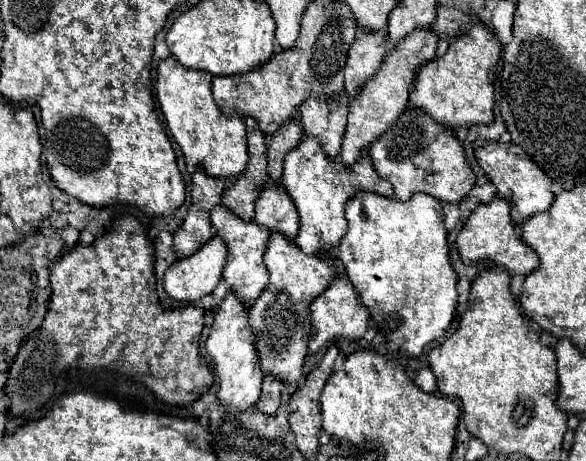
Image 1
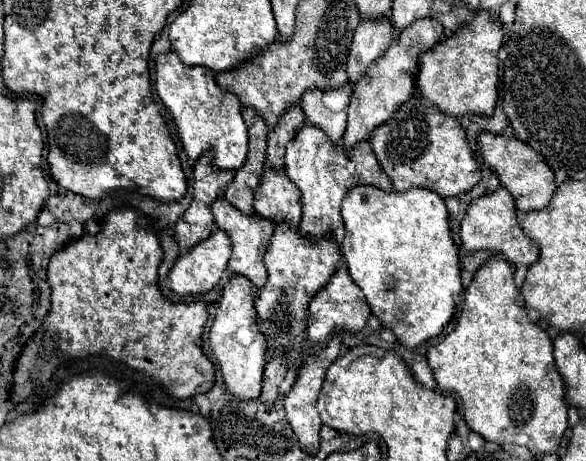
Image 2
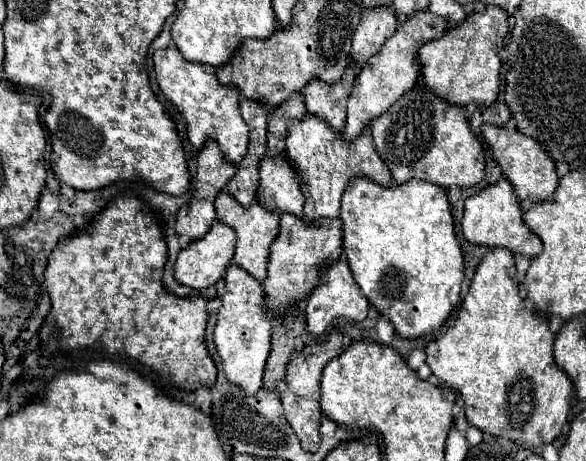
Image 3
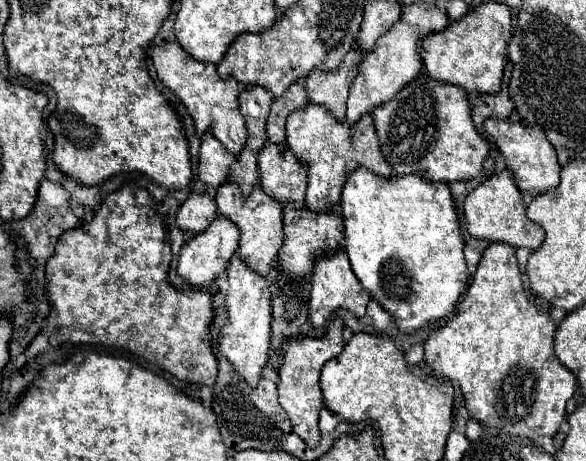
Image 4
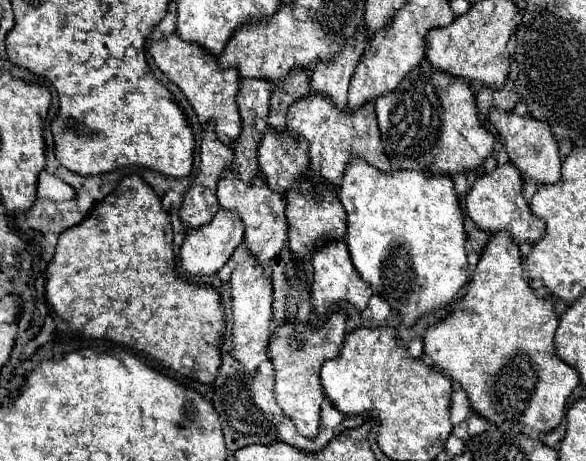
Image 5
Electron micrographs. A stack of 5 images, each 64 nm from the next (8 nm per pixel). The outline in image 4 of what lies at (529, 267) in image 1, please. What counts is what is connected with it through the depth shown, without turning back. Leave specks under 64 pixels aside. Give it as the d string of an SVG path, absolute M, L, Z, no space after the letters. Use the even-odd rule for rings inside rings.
M502 170L498 176L492 176L484 184L476 186L464 200L464 216L466 230L472 238L492 242L504 242L514 248L530 248L538 250L544 240L544 232L540 226L526 218L526 206L522 202L522 194L514 184L514 178L508 170Z

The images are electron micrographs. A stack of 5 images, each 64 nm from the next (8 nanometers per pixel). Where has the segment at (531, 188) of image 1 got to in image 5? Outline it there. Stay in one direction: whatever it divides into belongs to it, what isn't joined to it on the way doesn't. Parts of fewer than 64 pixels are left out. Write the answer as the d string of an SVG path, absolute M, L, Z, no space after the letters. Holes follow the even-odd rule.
M492 108L488 118L490 118L490 124L496 128L498 136L502 138L502 144L506 146L510 162L520 170L522 182L534 182L538 186L544 186L544 184L556 184L560 180L558 144L552 138L550 126L546 122L536 122L534 118L518 116L514 112L498 112L496 108Z

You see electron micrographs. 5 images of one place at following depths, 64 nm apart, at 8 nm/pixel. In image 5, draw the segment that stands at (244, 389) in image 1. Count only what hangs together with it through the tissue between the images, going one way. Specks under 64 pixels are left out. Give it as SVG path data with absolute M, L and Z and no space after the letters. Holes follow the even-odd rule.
M238 246L232 254L236 268L230 276L230 296L232 296L232 358L238 360L248 376L254 376L258 366L268 358L270 326L272 326L272 284L266 276L266 270L256 264L252 254Z

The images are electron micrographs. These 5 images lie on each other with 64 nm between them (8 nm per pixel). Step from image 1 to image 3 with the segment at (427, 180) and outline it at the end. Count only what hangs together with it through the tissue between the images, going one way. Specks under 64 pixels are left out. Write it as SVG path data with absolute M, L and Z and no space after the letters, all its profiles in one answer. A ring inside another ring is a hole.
M416 82L410 94L400 98L388 114L376 118L370 130L376 150L396 184L416 178L450 190L452 186L474 186L484 176L484 152L468 126L464 110L460 110L460 106L448 106L440 102L440 98L432 98L420 82Z

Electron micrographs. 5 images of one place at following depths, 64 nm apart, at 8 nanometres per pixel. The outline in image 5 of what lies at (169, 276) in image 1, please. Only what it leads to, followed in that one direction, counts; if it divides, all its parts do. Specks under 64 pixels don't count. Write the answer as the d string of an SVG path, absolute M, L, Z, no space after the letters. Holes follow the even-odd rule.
M218 210L218 214L214 216L214 220L208 226L188 232L188 236L182 244L182 250L180 250L182 272L192 278L204 278L204 276L218 274L218 270L228 262L228 258L232 256L236 246L242 244L242 238L244 238L242 222L236 216L232 216L228 210Z

